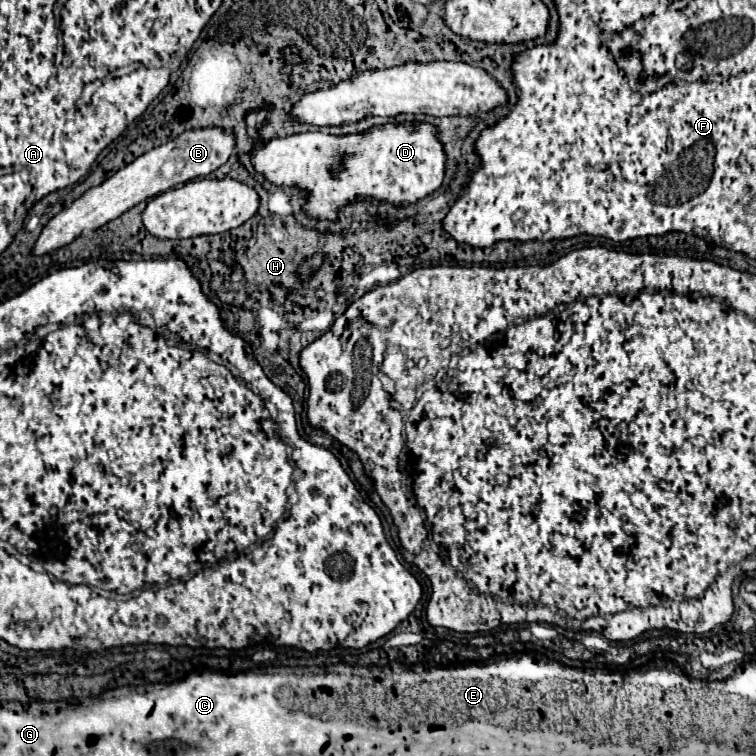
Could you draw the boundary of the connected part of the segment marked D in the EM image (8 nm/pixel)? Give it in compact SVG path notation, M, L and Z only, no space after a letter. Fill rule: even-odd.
M400 124L400 126L380 126L372 128L366 134L354 134L354 136L330 136L322 132L306 132L296 134L288 138L270 140L266 146L252 150L252 164L256 172L262 172L270 182L278 186L290 186L298 184L310 192L310 198L306 200L306 212L316 218L328 218L336 220L336 210L344 206L346 202L352 202L356 196L378 200L388 200L390 204L412 204L428 194L432 194L436 188L440 188L444 178L444 164L446 154L442 150L442 144L436 138L436 128L430 124ZM340 156L344 158L344 170L336 176L330 172L330 168L338 162Z

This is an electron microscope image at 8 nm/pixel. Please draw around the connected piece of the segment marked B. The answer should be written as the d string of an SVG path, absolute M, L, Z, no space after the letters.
M212 126L212 128L194 128L194 130L182 132L178 138L142 154L132 164L124 166L122 170L118 170L116 174L106 178L100 186L90 188L86 194L82 194L78 200L74 200L68 208L64 208L60 214L56 214L44 226L40 238L34 246L34 254L42 256L46 252L62 248L62 246L70 244L80 232L96 230L96 228L108 224L110 220L118 218L120 214L124 214L126 210L130 210L132 206L136 206L142 200L154 198L158 194L174 188L176 184L184 184L198 176L200 178L208 176L210 172L214 172L216 168L220 168L222 164L228 162L234 148L236 148L236 134L226 132L224 128Z

